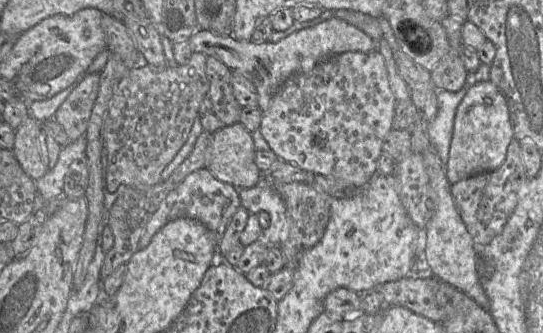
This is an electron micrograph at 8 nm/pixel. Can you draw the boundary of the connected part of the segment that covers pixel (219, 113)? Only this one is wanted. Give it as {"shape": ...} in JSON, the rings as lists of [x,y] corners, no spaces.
{"shape":[[[207,56],[209,90],[200,105],[199,118],[203,129],[211,134],[239,123],[242,107],[234,97],[231,74],[232,70],[226,64]]]}

